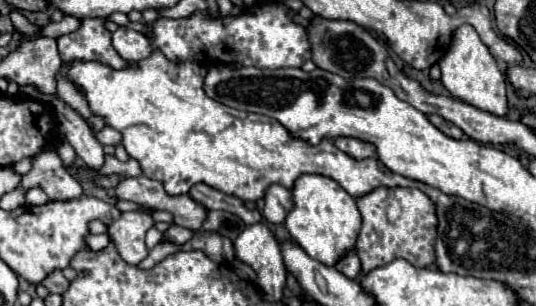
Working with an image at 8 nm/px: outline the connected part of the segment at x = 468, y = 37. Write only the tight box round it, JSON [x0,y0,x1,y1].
[438,24,508,116]

